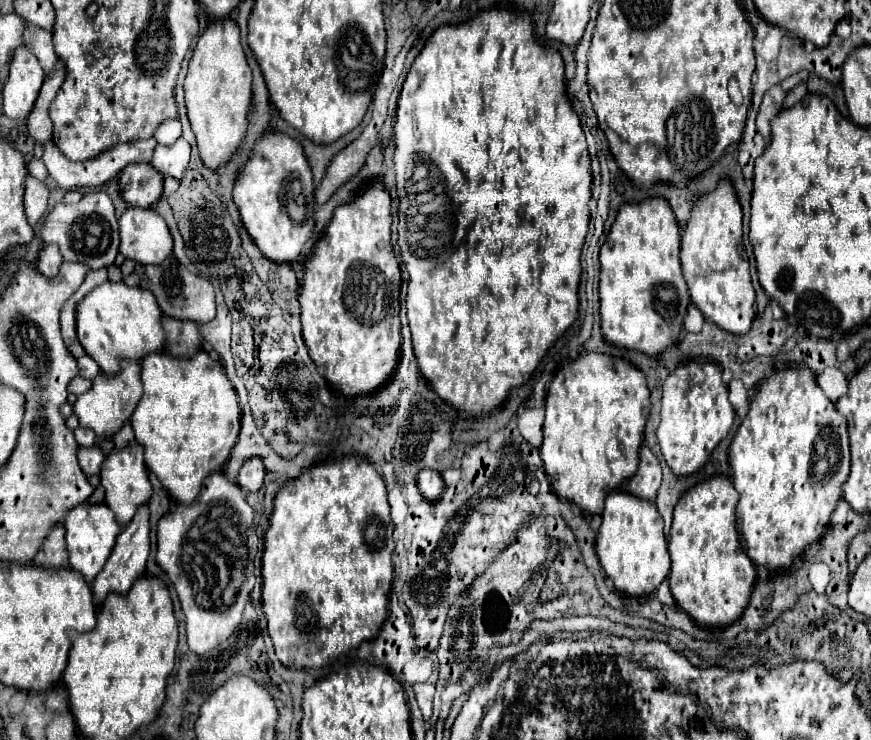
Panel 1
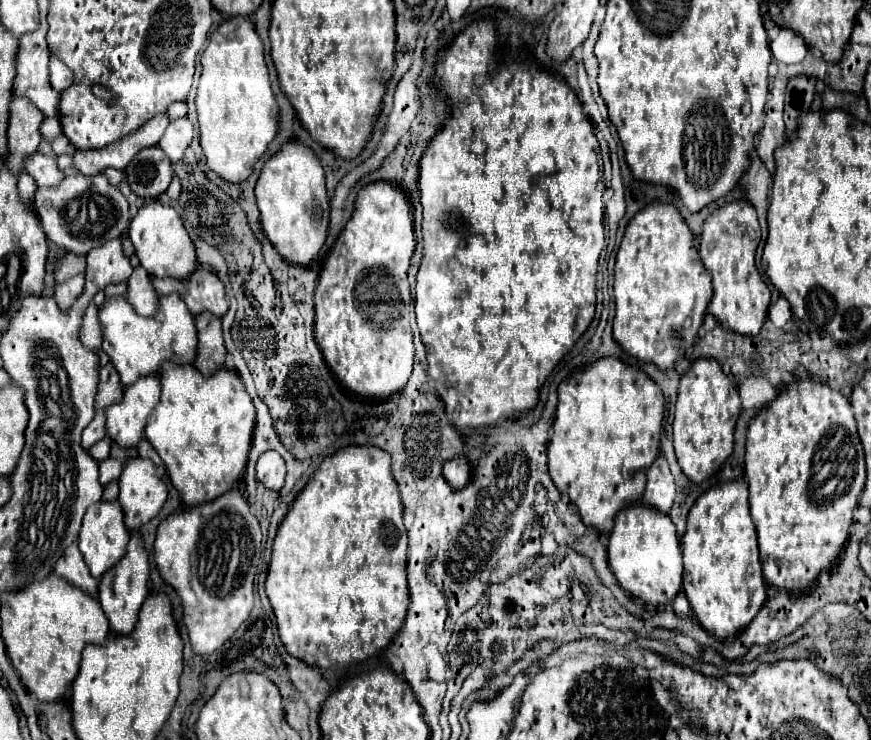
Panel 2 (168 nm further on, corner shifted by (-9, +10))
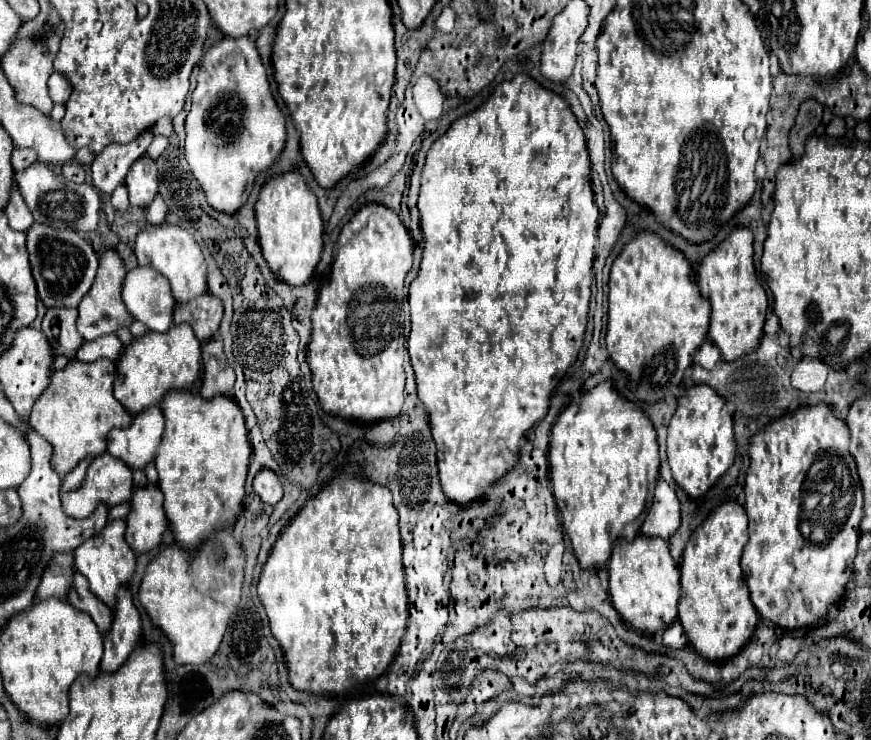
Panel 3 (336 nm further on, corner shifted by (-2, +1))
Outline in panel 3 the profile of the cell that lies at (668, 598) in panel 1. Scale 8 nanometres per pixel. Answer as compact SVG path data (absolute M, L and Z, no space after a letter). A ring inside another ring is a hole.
M674 621L670 627L664 629L664 633L662 633L662 643L664 643L666 647L672 647L672 649L684 647L684 645L688 643L686 633L684 633L684 629L682 629L682 625L680 625L678 621Z

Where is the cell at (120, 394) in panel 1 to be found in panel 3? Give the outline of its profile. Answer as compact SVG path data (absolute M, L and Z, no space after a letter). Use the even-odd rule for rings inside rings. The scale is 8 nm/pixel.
M158 405L148 407L132 417L130 427L114 427L108 433L108 453L122 459L132 469L144 469L156 455L158 439L164 431L164 415Z

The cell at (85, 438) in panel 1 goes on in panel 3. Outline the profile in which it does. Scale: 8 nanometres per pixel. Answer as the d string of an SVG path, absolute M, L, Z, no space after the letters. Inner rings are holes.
M98 359L92 363L70 361L64 369L54 371L50 389L34 405L32 427L52 443L54 447L54 467L62 475L70 473L80 459L86 455L100 455L106 451L106 433L112 427L126 427L132 415L114 399L114 361Z

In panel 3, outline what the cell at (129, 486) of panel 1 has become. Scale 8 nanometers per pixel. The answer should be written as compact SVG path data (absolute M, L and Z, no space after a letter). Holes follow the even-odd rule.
M136 487L130 497L130 513L126 517L126 543L142 553L162 543L162 533L168 527L164 513L164 495L160 489Z

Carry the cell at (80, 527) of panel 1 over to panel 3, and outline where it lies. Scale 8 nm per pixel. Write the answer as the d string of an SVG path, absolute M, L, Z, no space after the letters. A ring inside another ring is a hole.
M124 519L108 521L106 527L98 535L86 539L86 543L82 543L82 547L78 547L78 551L74 551L74 567L88 579L92 593L102 603L106 603L108 607L114 607L116 589L130 581L130 577L134 573L134 567L136 567L134 551L130 551L130 547L126 547L124 531L126 531L126 521Z

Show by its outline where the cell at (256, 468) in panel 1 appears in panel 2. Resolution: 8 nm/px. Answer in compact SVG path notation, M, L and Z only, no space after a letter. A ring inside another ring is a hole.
M273 450L261 454L257 460L257 480L265 488L279 492L285 484L285 460Z

